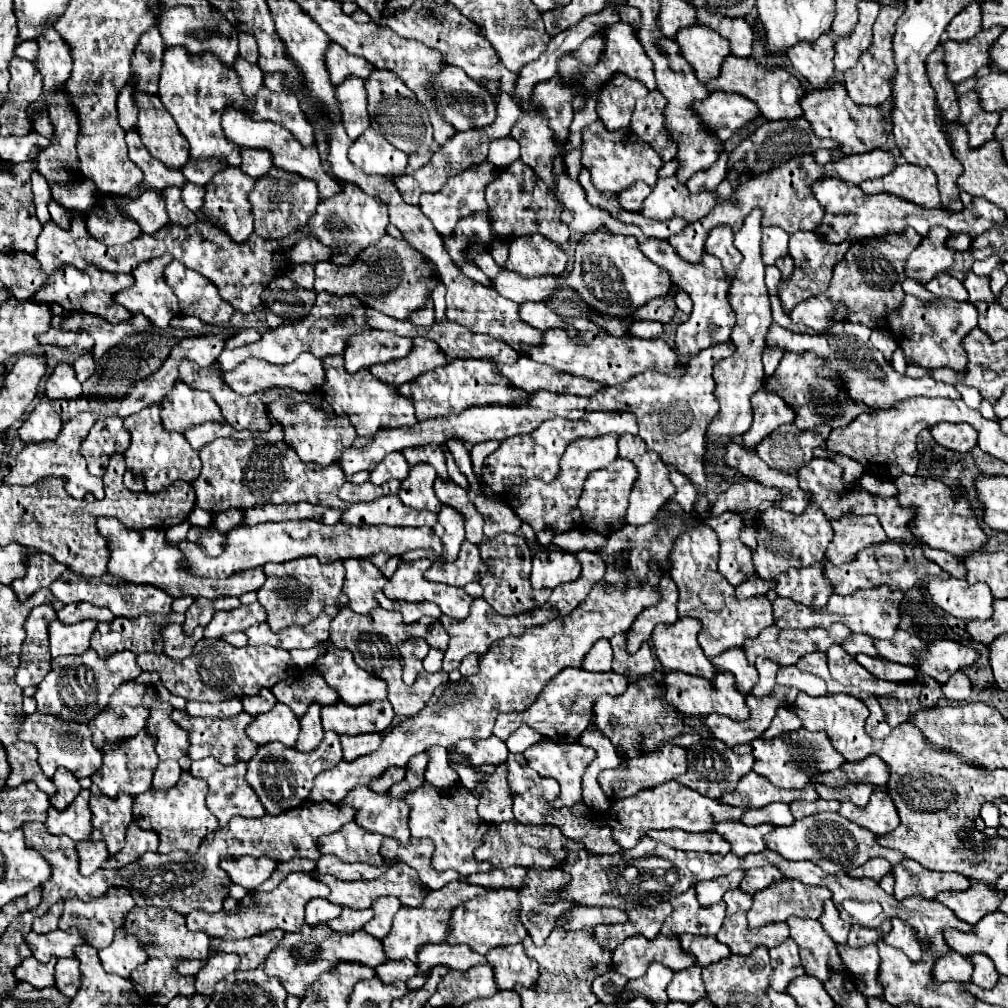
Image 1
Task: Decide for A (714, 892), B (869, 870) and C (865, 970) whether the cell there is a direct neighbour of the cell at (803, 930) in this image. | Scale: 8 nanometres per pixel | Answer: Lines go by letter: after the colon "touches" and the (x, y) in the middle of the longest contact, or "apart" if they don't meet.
A: apart
B: apart
C: touches (846, 966)

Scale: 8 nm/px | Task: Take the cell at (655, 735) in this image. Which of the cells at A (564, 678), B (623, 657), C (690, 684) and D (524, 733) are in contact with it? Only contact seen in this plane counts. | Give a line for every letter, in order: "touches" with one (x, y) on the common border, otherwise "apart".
A: touches (603, 694)
B: touches (643, 676)
C: touches (668, 703)
D: apart

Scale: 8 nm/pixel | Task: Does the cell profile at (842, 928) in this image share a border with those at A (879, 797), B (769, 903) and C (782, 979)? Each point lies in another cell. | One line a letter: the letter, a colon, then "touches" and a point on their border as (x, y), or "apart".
A: apart
B: touches (822, 907)
C: apart

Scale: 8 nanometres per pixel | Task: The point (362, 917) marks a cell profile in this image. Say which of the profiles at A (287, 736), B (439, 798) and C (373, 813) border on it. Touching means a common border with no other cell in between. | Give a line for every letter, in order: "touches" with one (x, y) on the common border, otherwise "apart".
A: apart
B: apart
C: apart

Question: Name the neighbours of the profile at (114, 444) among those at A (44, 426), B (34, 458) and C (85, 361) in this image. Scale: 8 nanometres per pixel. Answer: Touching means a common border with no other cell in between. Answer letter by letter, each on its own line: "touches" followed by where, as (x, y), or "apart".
A: apart
B: touches (83, 440)
C: apart

